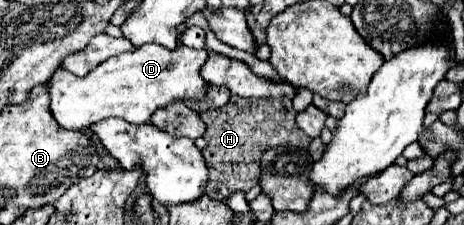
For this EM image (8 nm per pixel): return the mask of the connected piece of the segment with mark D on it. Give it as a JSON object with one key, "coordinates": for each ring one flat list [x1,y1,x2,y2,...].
{"coordinates":[[143,44,133,52,107,58,83,78,59,68,47,84,51,94,51,114,57,124,67,130,85,130,89,124,111,116,123,118,131,124,145,124,149,122,149,116,157,108,169,104,169,100,201,100,205,96,207,82,199,76,205,58,207,50,193,50,185,46,167,50,159,44]]}

